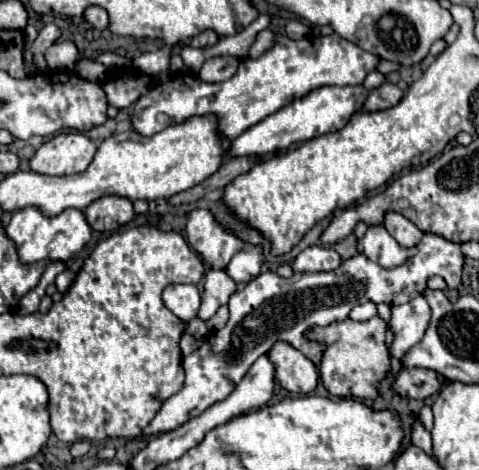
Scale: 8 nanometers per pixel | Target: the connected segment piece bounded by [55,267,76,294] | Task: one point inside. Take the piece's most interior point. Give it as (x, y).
(64, 280)

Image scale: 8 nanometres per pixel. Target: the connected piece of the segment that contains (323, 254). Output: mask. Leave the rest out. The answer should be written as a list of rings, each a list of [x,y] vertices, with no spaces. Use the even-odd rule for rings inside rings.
[[[321,245],[307,247],[293,261],[293,273],[319,273],[319,271],[335,271],[341,265],[341,257],[333,249],[325,249]]]

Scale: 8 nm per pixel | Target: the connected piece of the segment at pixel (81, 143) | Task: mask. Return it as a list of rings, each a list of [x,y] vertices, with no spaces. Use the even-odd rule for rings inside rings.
[[[69,131],[59,133],[47,143],[43,143],[31,157],[31,171],[41,175],[73,175],[89,167],[97,147],[83,133]]]

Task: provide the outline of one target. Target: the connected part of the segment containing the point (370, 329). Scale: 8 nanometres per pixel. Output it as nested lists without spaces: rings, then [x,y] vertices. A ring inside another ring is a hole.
[[[379,315],[367,321],[335,321],[327,327],[311,327],[305,333],[305,339],[325,345],[319,377],[323,387],[341,399],[375,399],[379,395],[379,383],[389,375],[389,351],[385,347],[385,323]]]

